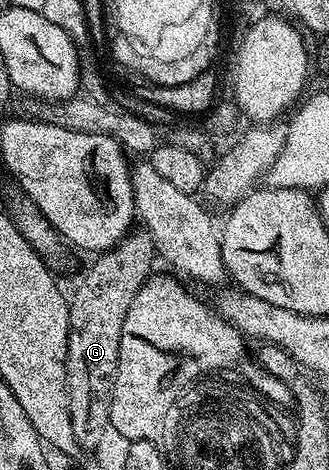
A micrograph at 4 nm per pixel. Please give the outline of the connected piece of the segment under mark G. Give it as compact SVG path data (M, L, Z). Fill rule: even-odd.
M133 229L124 236L122 242L116 244L111 251L106 251L95 256L96 259L92 263L92 268L84 275L84 280L76 287L76 292L71 293L70 302L68 304L69 309L69 341L66 342L66 383L65 391L69 398L69 413L71 428L74 431L74 441L85 452L92 453L96 446L104 439L104 434L109 434L110 424L108 418L110 417L110 401L112 400L112 382L116 379L116 370L118 369L118 349L120 348L120 342L122 341L122 321L126 321L126 313L130 309L130 305L134 301L134 297L138 293L138 289L147 279L153 274L154 268L152 268L152 262L157 262L158 256L154 241L151 239L151 233L145 229Z

